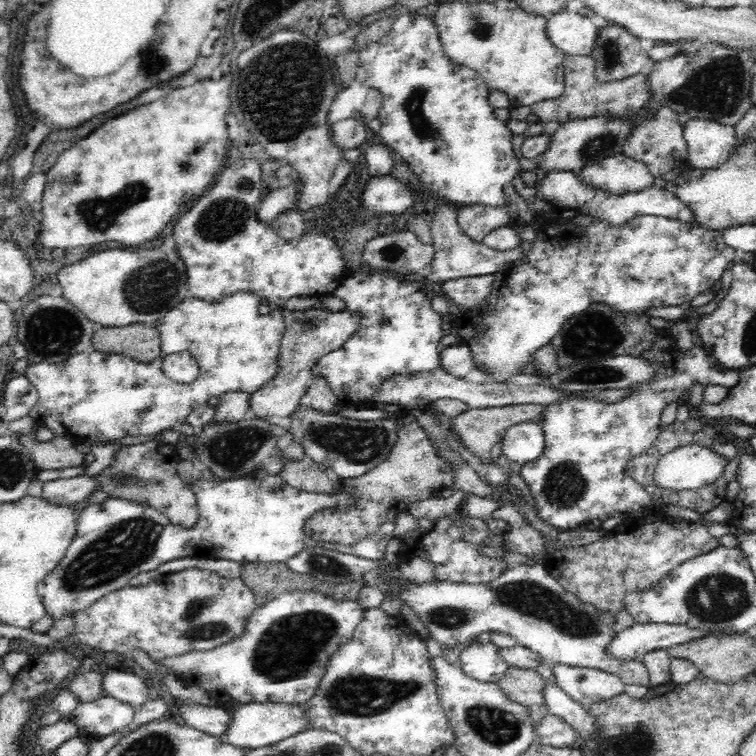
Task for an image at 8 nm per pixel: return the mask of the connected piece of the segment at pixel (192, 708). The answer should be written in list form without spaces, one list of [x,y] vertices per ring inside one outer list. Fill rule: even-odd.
[[[179,703],[184,724],[212,736],[222,737],[232,724],[232,711],[219,704],[202,705]]]

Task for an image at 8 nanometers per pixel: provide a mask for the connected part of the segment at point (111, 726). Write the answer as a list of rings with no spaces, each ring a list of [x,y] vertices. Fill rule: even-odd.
[[[104,696],[92,702],[81,702],[70,714],[70,718],[86,732],[103,737],[129,725],[135,715],[135,709],[124,701]]]

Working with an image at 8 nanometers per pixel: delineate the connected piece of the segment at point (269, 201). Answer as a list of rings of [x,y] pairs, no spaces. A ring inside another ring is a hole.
[[[299,183],[288,188],[273,188],[268,191],[266,198],[262,198],[257,205],[256,216],[257,220],[264,225],[272,224],[272,220],[281,212],[288,211],[296,200],[296,195],[299,194]]]

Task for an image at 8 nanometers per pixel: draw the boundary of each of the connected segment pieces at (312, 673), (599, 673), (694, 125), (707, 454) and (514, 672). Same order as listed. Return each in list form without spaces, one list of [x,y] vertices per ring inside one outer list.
[[[289,590],[257,607],[248,620],[244,636],[212,650],[192,651],[178,656],[165,656],[156,661],[158,666],[170,670],[181,681],[203,688],[207,694],[217,698],[221,694],[230,696],[242,705],[265,702],[287,702],[304,704],[316,696],[320,680],[326,674],[328,660],[363,622],[366,609],[357,600],[332,598],[315,590]]]
[[[555,664],[552,670],[556,684],[568,696],[584,706],[608,700],[624,692],[624,681],[611,672],[563,664]]]
[[[689,118],[683,126],[687,144],[686,163],[692,169],[715,169],[728,160],[734,150],[734,125],[705,118]]]
[[[688,443],[674,448],[660,457],[656,463],[653,478],[660,488],[681,492],[700,489],[717,482],[724,474],[728,458],[716,453],[712,447],[700,443]]]
[[[510,667],[508,672],[497,682],[500,688],[520,705],[542,706],[544,700],[544,686],[547,680],[538,671]]]

